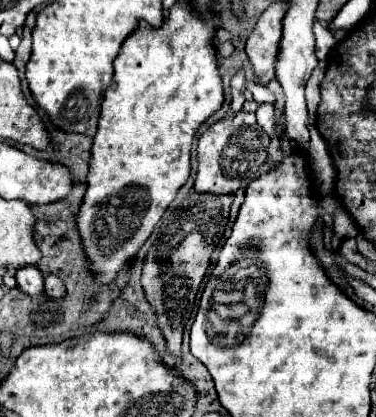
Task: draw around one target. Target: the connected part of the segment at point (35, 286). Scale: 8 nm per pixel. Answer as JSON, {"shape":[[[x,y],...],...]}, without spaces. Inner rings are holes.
{"shape":[[[34,266],[18,268],[16,270],[16,280],[18,280],[18,286],[30,296],[38,296],[44,290],[44,276]]]}

